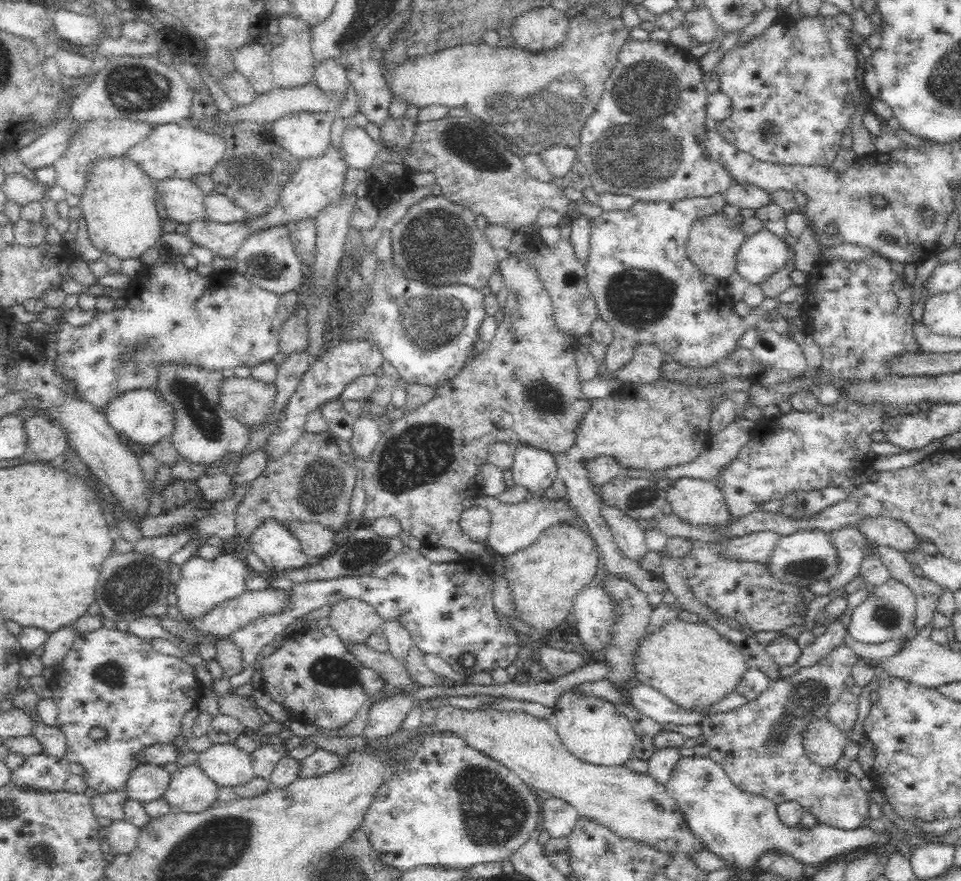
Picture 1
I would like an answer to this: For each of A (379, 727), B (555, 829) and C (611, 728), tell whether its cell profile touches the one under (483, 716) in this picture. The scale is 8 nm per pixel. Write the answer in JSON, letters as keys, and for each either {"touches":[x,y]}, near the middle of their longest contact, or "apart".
{"A":"apart","B":{"touches":[567,803]},"C":{"touches":[576,756]}}

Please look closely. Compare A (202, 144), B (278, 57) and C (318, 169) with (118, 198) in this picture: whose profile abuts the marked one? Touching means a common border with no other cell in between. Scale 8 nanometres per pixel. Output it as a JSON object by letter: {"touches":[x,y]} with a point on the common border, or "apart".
{"A":{"touches":[139,167]},"B":"apart","C":"apart"}

